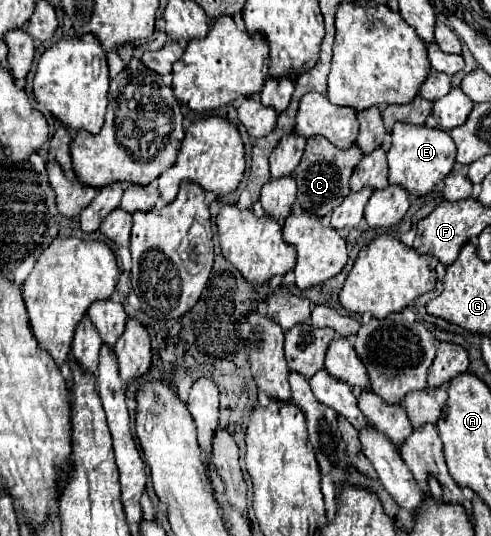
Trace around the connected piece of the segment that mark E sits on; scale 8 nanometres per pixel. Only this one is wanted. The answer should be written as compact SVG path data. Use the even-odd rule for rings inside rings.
M398 122L392 130L392 148L388 150L388 182L402 186L408 194L426 196L442 182L456 164L456 146L448 132L426 126Z

